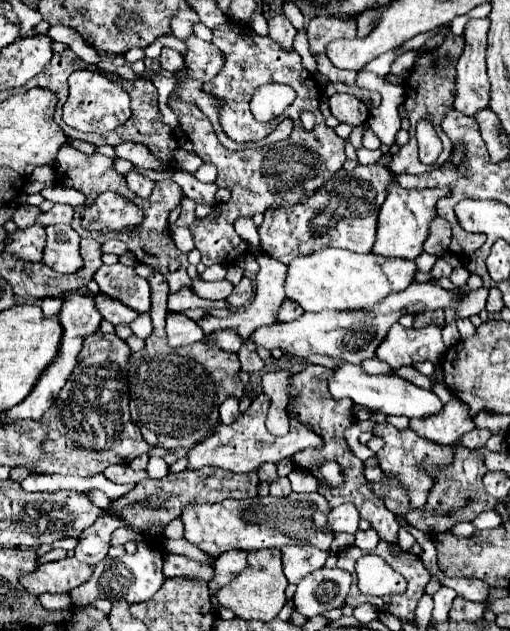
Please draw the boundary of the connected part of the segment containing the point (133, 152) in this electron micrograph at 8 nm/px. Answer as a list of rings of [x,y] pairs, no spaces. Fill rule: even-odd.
[[[127,142],[127,144],[121,144],[121,146],[115,146],[115,152],[117,152],[117,158],[125,158],[125,160],[129,160],[131,164],[141,166],[141,168],[153,168],[153,170],[177,170],[176,165],[173,163],[163,164],[163,162],[155,160],[155,156],[153,156],[153,154],[147,150],[147,146],[143,146],[143,144]]]

